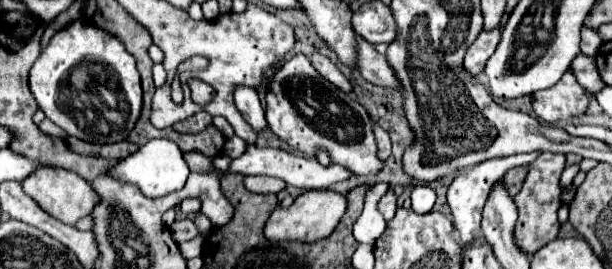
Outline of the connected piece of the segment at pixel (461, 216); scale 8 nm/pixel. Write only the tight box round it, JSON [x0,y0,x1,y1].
[446,151,540,245]

